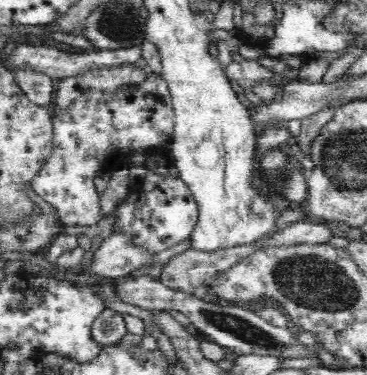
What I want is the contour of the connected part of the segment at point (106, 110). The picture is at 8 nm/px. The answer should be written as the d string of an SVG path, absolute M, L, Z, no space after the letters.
M148 72L144 82L118 86L118 90L112 92L113 94L95 88L83 89L82 93L70 107L60 109L56 106L52 109L52 152L30 182L31 190L56 208L61 223L72 226L92 226L102 220L100 196L94 186L94 176L98 172L117 171L133 159L140 159L152 148L167 146L174 130L175 119L172 94L161 73Z

